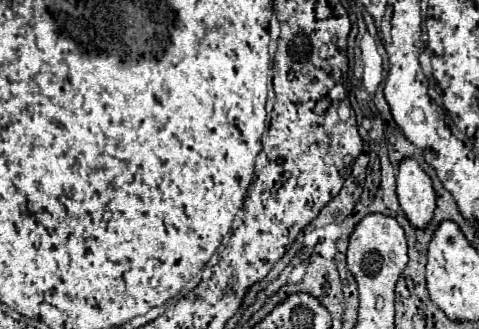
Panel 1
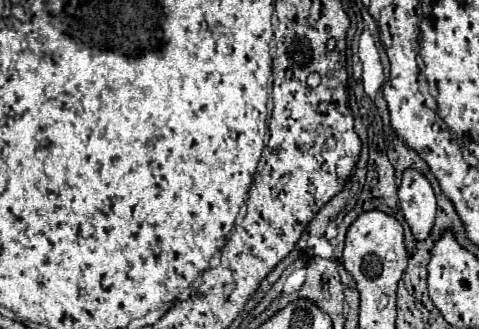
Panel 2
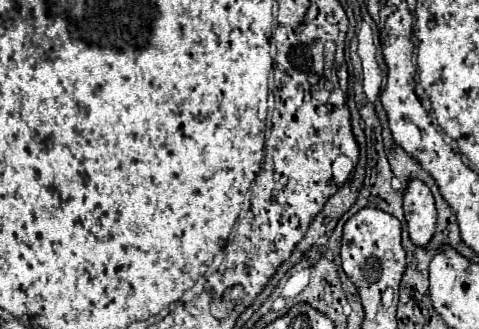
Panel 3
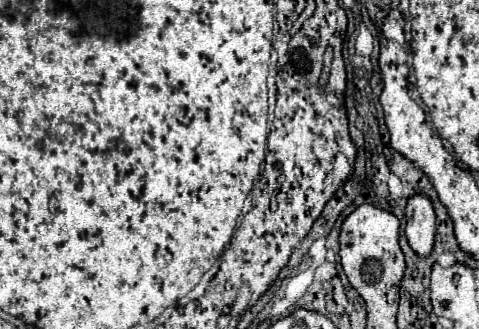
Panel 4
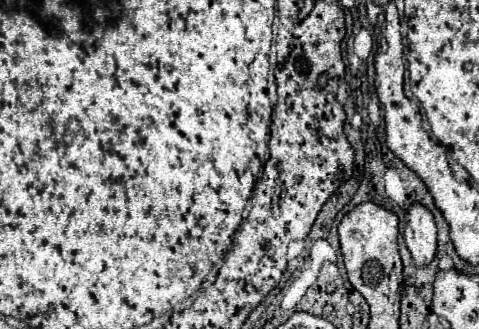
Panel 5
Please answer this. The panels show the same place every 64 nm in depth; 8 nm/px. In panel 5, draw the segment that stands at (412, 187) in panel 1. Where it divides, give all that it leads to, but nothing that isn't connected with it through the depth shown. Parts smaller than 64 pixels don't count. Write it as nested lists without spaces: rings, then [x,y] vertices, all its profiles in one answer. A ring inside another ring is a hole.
[[[410,204],[408,224],[404,230],[406,246],[416,266],[428,264],[436,254],[436,224],[432,212],[424,204]]]

